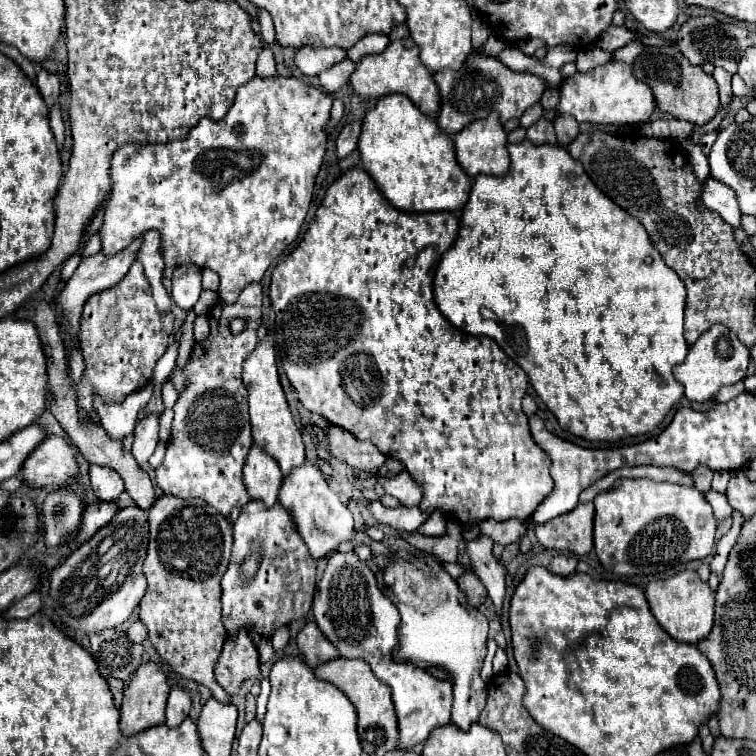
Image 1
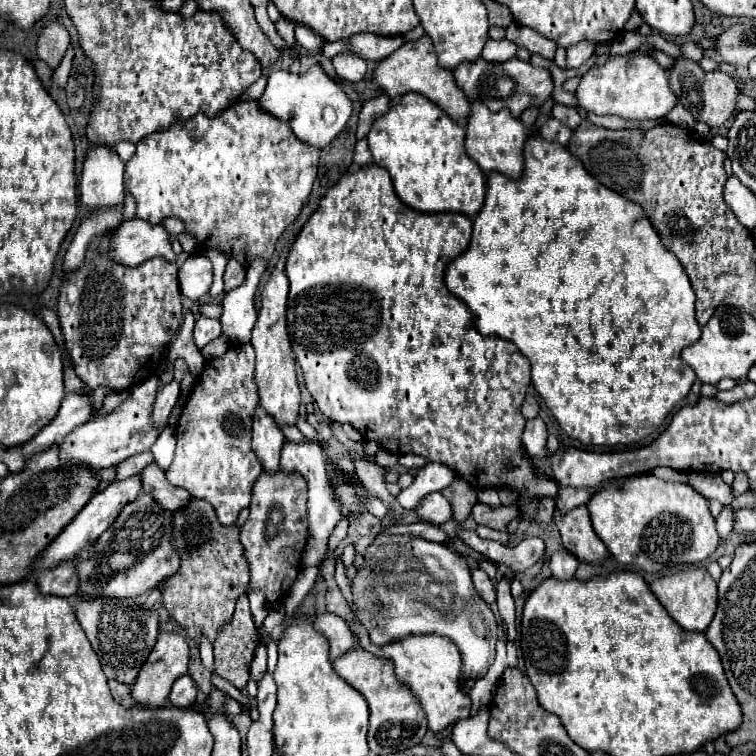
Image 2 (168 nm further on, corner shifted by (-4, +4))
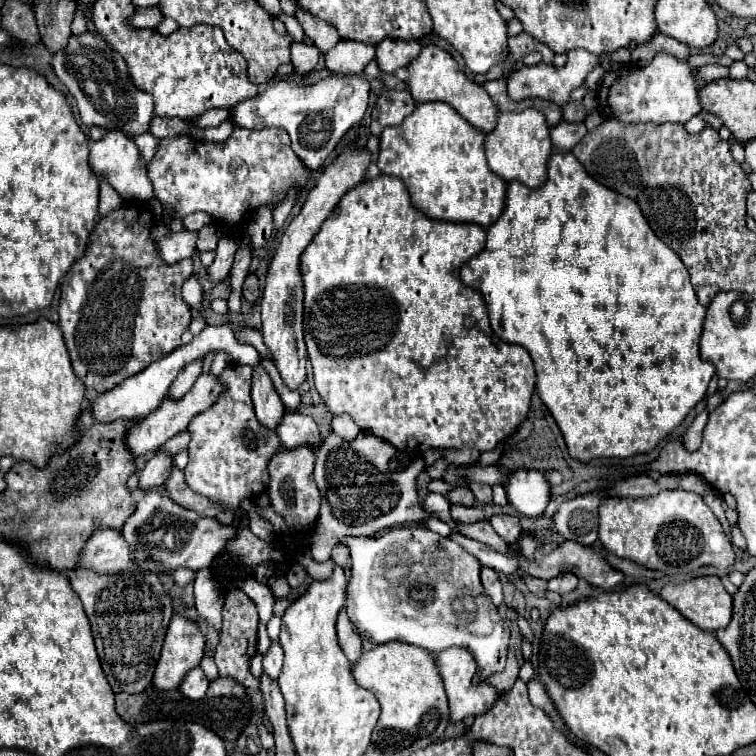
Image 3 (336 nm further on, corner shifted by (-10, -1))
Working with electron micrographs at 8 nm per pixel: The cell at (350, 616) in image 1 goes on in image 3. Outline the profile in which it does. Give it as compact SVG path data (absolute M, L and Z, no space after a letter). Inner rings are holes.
M449 647L449 649L439 651L439 653L435 653L435 665L439 669L439 675L443 679L443 687L445 687L445 693L447 693L451 723L463 721L469 715L473 715L473 717L483 715L497 701L497 691L491 685L473 685L471 683L471 679L475 675L475 659L467 649Z

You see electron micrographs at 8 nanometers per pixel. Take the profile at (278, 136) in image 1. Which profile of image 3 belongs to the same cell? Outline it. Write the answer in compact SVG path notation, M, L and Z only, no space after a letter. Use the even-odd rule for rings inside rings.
M235 125L231 137L225 143L201 141L201 139L193 139L189 135L161 139L155 157L147 165L147 177L153 185L155 197L161 201L165 211L173 209L175 219L183 219L195 211L207 211L213 221L225 223L223 229L235 231L235 223L239 227L247 223L249 209L253 209L253 213L263 205L271 205L275 209L281 201L287 199L287 195L293 187L299 189L297 191L297 195L299 195L301 189L307 185L311 171L307 171L303 161L291 149L291 139L289 139L287 131L283 131L283 129L253 131L253 129Z

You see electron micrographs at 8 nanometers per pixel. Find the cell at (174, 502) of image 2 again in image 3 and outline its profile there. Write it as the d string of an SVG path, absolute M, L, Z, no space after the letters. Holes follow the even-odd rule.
M171 467L171 473L169 473L169 477L167 477L167 481L165 481L165 491L167 491L167 495L169 495L169 499L171 501L175 501L175 503L179 503L181 507L185 507L185 509L191 509L191 511L195 511L197 515L205 515L205 517L219 517L219 507L215 507L209 499L205 499L203 495L199 495L199 493L193 493L189 487L187 487L187 483L185 483L185 479L183 479L183 471L179 469L179 467Z

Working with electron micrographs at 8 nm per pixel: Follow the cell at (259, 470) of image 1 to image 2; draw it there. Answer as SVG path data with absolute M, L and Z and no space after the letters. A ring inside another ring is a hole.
M257 406L253 414L253 450L263 464L263 470L267 472L279 470L279 456L281 456L283 440L285 436L281 428L273 422L273 416L261 410L261 406Z

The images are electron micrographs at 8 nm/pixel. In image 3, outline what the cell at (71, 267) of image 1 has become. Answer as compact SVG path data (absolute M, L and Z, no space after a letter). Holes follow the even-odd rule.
M109 131L105 135L105 139L95 141L91 145L91 153L89 153L89 165L93 169L93 173L101 179L105 179L123 199L151 199L151 183L147 179L147 165L139 163L139 151L137 145L133 143L131 137L117 133L117 131Z

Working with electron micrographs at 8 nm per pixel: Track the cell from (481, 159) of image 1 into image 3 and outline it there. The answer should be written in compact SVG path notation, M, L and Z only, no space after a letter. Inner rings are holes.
M525 109L521 113L499 113L497 125L491 133L485 135L485 157L495 175L503 181L519 181L535 189L545 183L547 159L553 153L549 141L549 127L543 113L535 109Z

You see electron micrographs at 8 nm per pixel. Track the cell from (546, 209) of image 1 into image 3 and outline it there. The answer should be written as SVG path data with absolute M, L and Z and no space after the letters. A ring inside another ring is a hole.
M555 151L547 163L547 179L541 187L529 189L523 183L511 181L507 183L505 207L499 219L487 229L487 245L485 249L469 259L467 265L461 269L461 281L479 291L487 303L487 315L491 331L505 343L521 345L529 351L535 369L537 369L537 391L545 407L551 411L553 419L557 421L569 455L579 461L591 461L595 457L631 457L637 453L649 453L665 435L669 435L685 415L703 399L707 385L715 373L715 367L699 357L699 339L703 333L705 323L705 307L697 301L697 295L689 281L689 271L649 227L647 219L643 217L639 205L619 195L591 179L583 165L575 159L573 153L559 153Z

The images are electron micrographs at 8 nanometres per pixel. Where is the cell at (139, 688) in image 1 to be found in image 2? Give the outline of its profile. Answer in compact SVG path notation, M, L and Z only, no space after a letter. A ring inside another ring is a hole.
M161 632L155 648L151 650L147 662L143 664L133 684L133 690L131 690L133 698L143 706L165 706L173 682L187 672L187 662L189 662L189 644L185 642L185 638L175 632Z

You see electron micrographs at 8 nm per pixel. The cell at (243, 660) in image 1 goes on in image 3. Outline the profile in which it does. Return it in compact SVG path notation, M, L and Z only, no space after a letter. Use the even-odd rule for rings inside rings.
M231 589L223 605L223 631L213 659L219 667L221 677L231 677L245 689L259 687L259 681L249 671L249 663L257 653L257 627L259 627L259 617L255 615L255 605L251 603L251 599L241 589Z

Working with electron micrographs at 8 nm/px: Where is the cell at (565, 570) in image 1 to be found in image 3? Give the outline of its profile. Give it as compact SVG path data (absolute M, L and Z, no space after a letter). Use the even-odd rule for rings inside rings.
M569 571L561 573L555 579L547 581L547 589L553 591L553 593L557 593L557 595L565 595L565 593L569 593L575 587L577 587L577 575L569 573Z

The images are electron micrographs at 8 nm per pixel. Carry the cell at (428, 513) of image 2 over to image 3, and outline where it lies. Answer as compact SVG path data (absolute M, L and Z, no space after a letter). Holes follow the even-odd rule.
M451 505L451 517L457 523L475 523L483 519L483 513L475 507L461 507L461 505Z

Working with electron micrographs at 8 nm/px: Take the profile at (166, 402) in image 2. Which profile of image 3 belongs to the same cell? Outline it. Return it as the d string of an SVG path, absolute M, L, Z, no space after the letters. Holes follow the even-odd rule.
M201 361L189 363L187 367L183 367L177 375L177 379L173 381L173 385L169 387L169 399L181 399L195 383L195 379L201 375Z

